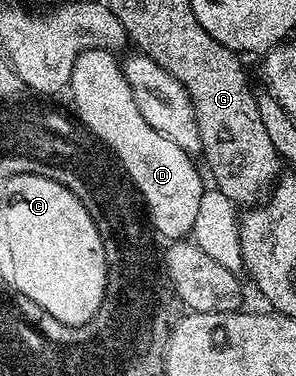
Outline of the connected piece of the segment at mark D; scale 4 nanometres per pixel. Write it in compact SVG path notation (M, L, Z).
M97 48L86 50L76 59L70 85L74 112L84 112L82 120L88 120L88 124L92 124L92 128L96 128L96 132L100 132L100 136L104 136L104 140L108 140L108 144L112 144L112 148L124 156L124 164L132 168L132 176L140 180L140 189L144 196L148 196L148 205L152 207L154 226L159 229L159 235L164 238L187 237L194 226L194 217L198 215L198 202L202 202L202 194L206 191L205 177L202 172L200 177L192 161L195 159L189 152L182 150L178 142L166 138L166 134L151 128L146 118L142 118L142 110L138 110L138 102L134 102L134 94L130 90L130 82L126 82L124 77L121 61L116 59L113 53Z

